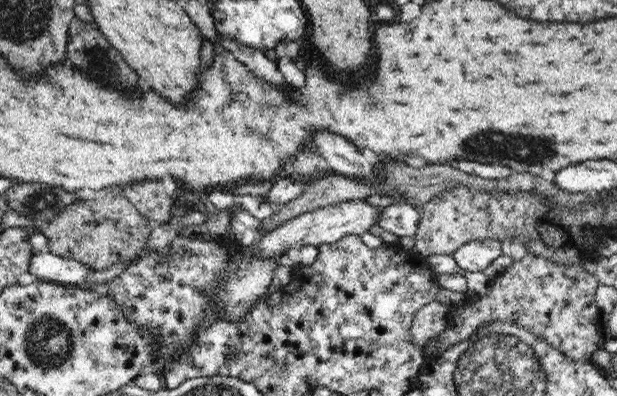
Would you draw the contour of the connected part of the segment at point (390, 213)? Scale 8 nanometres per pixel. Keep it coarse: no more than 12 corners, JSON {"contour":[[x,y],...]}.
{"contour":[[408,203],[385,207],[382,229],[414,237],[420,209]]}

